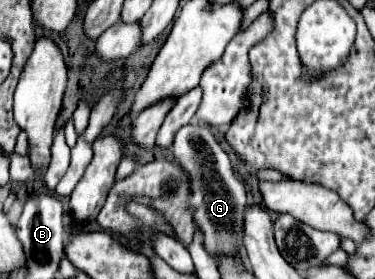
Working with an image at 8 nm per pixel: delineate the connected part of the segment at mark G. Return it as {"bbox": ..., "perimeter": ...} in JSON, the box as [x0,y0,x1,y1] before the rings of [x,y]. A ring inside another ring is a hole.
{"bbox":[173,121,247,255],"perimeter":[[[191,121],[189,125],[181,127],[175,135],[173,141],[173,153],[175,153],[175,161],[185,169],[185,173],[191,177],[191,189],[193,189],[193,197],[191,197],[191,207],[195,207],[195,225],[201,227],[201,231],[205,233],[205,247],[211,255],[227,255],[231,251],[241,251],[241,255],[245,255],[243,249],[243,211],[247,209],[247,191],[243,187],[243,183],[235,177],[231,161],[227,151],[223,149],[223,145],[219,143],[219,137],[211,131],[209,125],[203,125],[199,121]]]}

